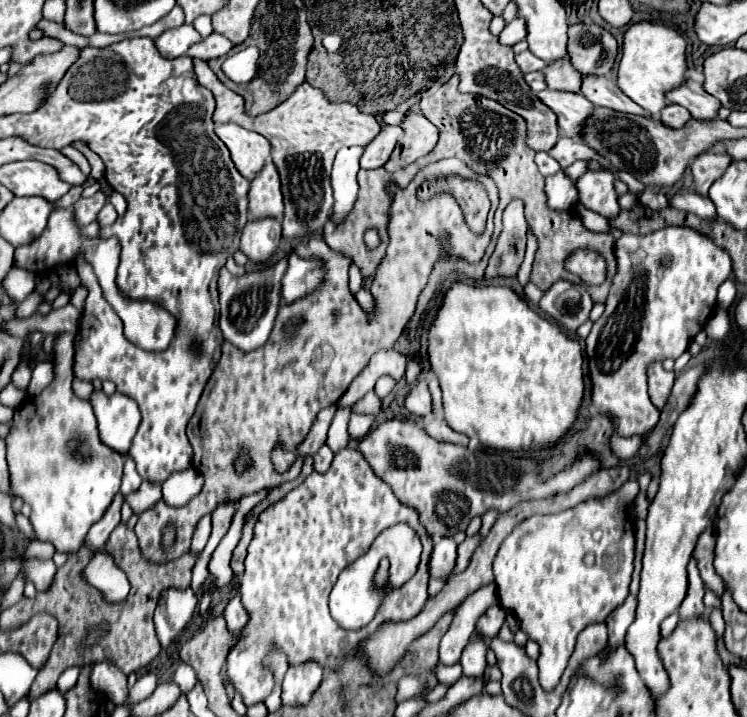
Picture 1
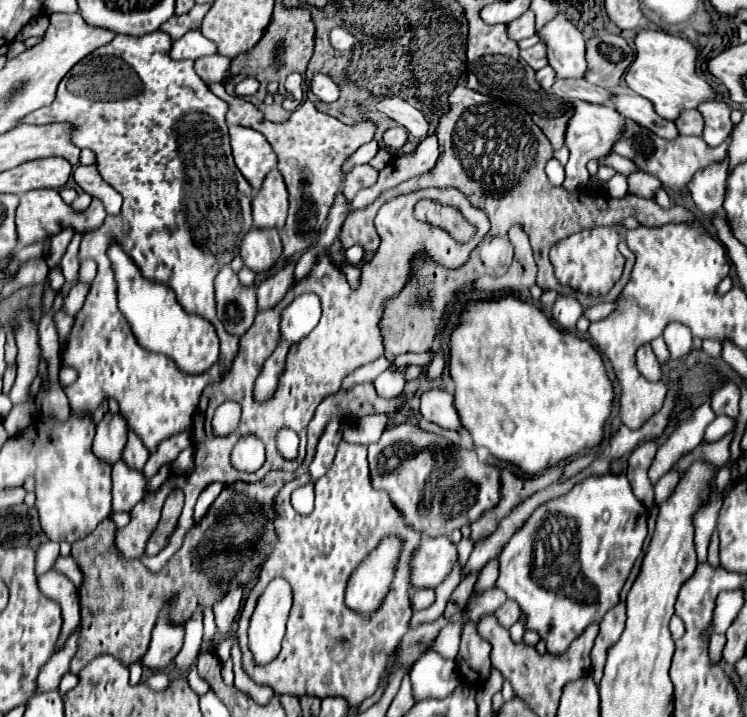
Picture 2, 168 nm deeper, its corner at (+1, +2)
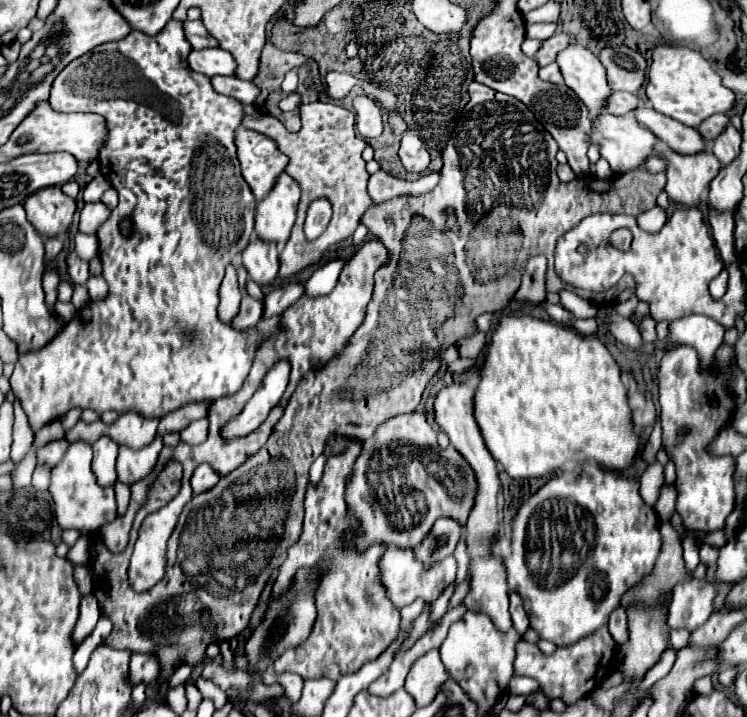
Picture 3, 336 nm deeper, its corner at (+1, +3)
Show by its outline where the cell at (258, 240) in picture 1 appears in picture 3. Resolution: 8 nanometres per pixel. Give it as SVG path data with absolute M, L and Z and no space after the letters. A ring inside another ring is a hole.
M253 239L243 251L243 265L253 281L261 287L271 285L279 271L279 251L277 245L263 239Z

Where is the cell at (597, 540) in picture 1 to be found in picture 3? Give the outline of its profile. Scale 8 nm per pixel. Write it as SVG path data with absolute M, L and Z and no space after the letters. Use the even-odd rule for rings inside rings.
M581 463L581 465L575 465L569 471L557 471L553 479L549 479L535 495L531 495L523 503L523 507L519 509L519 513L513 521L513 545L511 545L511 555L505 559L505 571L507 571L507 579L509 579L509 585L513 587L513 591L517 591L519 597L523 597L523 605L527 609L531 629L535 629L541 639L553 641L557 647L563 647L563 645L571 645L571 643L579 641L581 637L593 633L595 629L607 625L609 613L619 605L621 595L627 591L627 587L639 583L641 577L647 575L653 569L653 563L659 555L659 547L661 547L659 519L657 519L657 513L655 513L653 507L649 507L649 505L645 507L645 501L639 495L639 481L623 477L621 473L605 469L597 463ZM577 555L579 555L579 559L577 559ZM591 575L597 575L597 581L587 581Z

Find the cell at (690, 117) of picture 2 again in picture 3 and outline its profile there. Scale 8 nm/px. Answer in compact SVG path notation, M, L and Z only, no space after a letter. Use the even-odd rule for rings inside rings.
M711 115L707 117L705 121L701 121L695 129L701 133L701 137L711 143L719 131L723 131L723 127L729 123L729 117L727 115Z

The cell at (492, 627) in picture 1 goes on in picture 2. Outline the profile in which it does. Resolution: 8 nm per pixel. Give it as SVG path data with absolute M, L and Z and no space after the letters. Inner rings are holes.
M507 600L497 612L495 616L499 618L499 622L505 626L505 628L511 628L519 618L521 618L521 608L515 600Z

